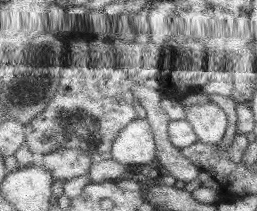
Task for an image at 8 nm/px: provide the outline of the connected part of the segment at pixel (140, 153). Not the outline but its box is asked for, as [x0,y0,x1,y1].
[112,118,158,165]

